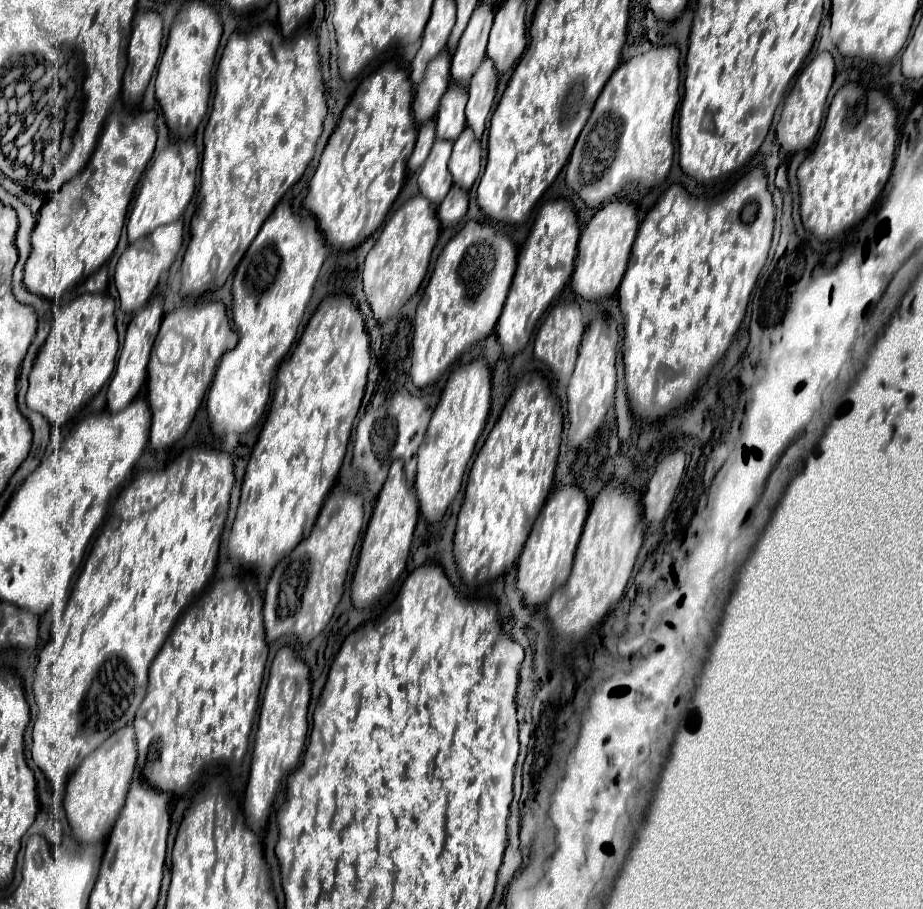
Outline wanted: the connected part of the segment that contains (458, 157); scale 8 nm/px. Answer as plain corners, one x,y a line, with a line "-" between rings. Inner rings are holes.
465,127
461,137
453,145
449,171
453,175
453,181
467,191
473,187
473,183
479,177
481,147
479,147
479,141
473,137
473,131
469,127

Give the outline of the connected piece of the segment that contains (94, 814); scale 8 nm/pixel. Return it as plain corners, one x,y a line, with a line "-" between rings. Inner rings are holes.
127,725
125,729
121,729
121,733
113,733
109,741
105,741
101,747
89,753
89,757
85,757
85,761
79,765
77,773
73,773
73,777
67,783
65,811
73,837
79,843
95,843
103,835
111,833
115,819
119,817
125,805
125,797
135,771
135,761
137,761
135,735
133,727

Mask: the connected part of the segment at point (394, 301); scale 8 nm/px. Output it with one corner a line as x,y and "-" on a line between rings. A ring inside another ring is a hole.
421,195
409,199
385,223
377,243
367,253
365,269
363,269
365,297
367,303
371,305
373,317
379,323
391,321
421,287
429,267
431,251
439,239
439,227
441,225
437,221
435,209

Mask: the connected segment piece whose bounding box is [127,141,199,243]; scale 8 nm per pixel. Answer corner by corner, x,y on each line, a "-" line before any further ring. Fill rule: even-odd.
173,141
169,147
165,147
153,161
153,165
145,171
139,193
135,197
129,223
127,223
127,235
129,243
147,237
151,231
155,231
161,225
177,221
187,203
191,201
195,193
195,179
197,179
197,165
199,165
199,153
193,141

